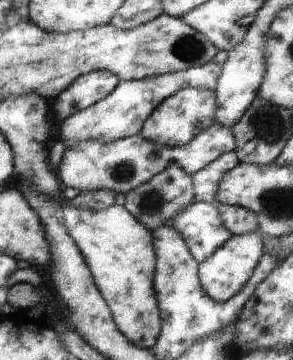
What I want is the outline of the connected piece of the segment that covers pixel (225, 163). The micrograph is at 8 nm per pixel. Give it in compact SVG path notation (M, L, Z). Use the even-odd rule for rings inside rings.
M235 150L224 153L200 171L191 175L195 199L198 202L213 202L216 195L216 186L222 176L238 165L239 158Z

